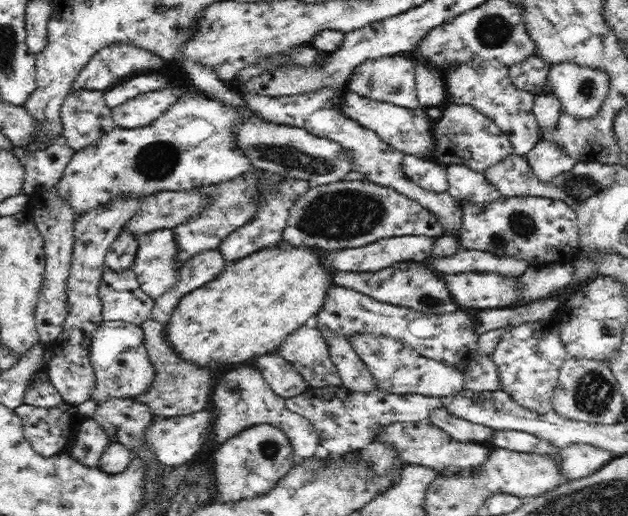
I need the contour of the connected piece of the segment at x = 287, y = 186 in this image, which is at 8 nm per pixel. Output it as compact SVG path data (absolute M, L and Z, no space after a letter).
M283 178L280 191L277 194L270 194L265 199L264 205L257 214L253 217L253 221L245 227L237 228L237 231L231 232L221 243L217 245L216 249L219 250L221 257L225 262L237 260L239 257L245 257L249 253L253 253L263 249L267 246L275 245L278 241L282 240L282 231L285 227L289 206L302 194L309 189L309 183L303 180L295 180Z

